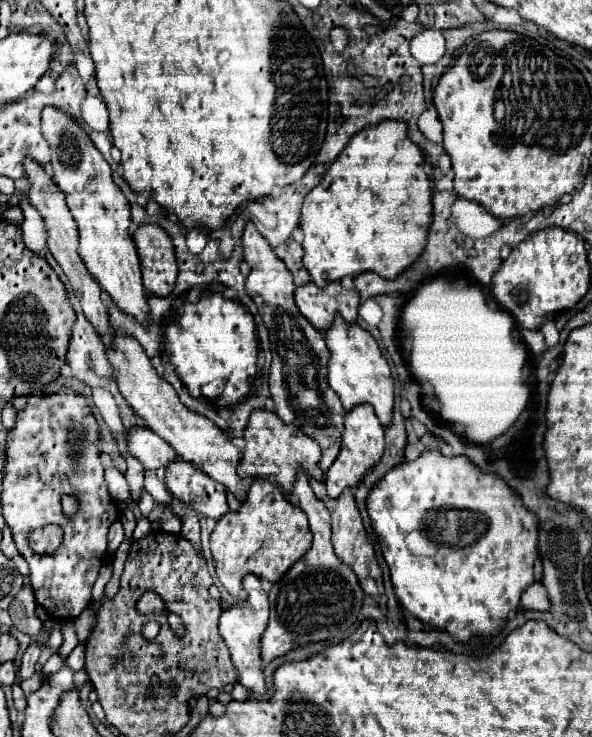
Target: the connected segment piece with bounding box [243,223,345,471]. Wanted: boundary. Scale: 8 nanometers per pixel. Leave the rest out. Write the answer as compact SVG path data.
M247 223L243 233L243 251L245 261L251 267L251 273L245 281L245 289L255 301L261 319L265 321L269 335L271 335L271 351L273 351L273 363L271 363L271 375L269 375L269 389L271 397L275 401L275 413L277 417L287 423L295 425L303 431L303 435L311 437L319 443L323 451L321 469L327 471L331 463L339 455L339 435L343 433L343 415L345 409L339 401L339 395L331 391L327 383L327 345L323 335L299 313L293 293L295 283L291 271L285 267L285 263L275 255L275 251L269 247L267 239L255 229L253 223Z

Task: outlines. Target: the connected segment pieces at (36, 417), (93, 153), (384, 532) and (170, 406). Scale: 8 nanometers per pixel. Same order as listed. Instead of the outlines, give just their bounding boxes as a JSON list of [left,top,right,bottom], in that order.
[[1,389,119,619],[41,107,149,325],[367,451,539,643],[107,335,247,501]]

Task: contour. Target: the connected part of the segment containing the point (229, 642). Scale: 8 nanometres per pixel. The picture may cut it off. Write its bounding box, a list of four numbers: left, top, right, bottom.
[219,575,269,695]

